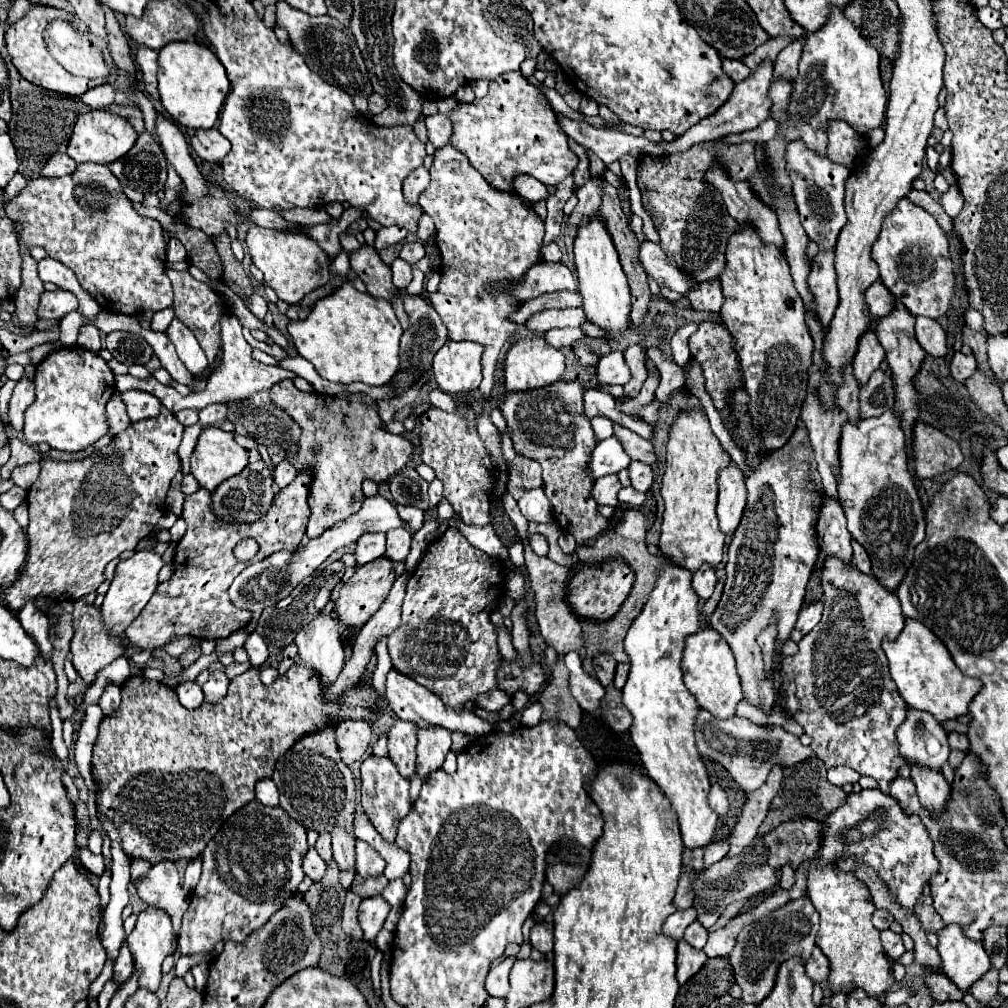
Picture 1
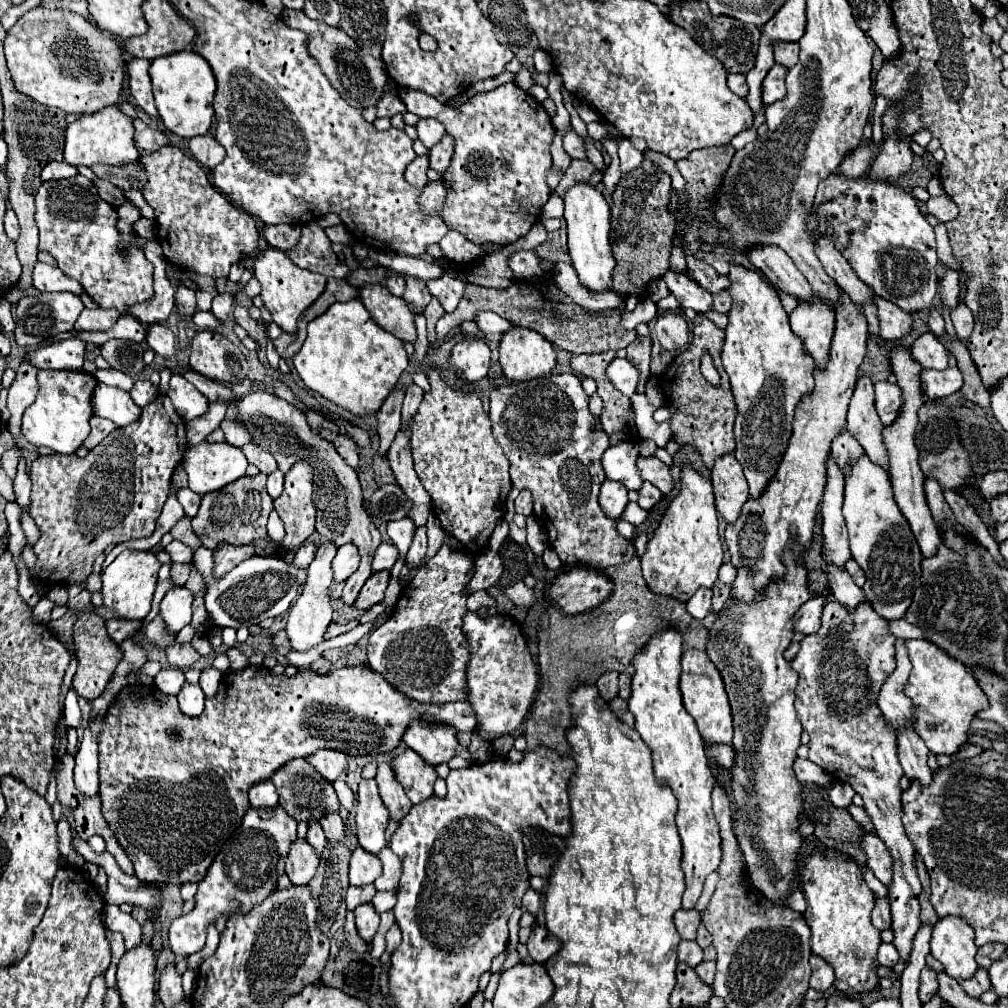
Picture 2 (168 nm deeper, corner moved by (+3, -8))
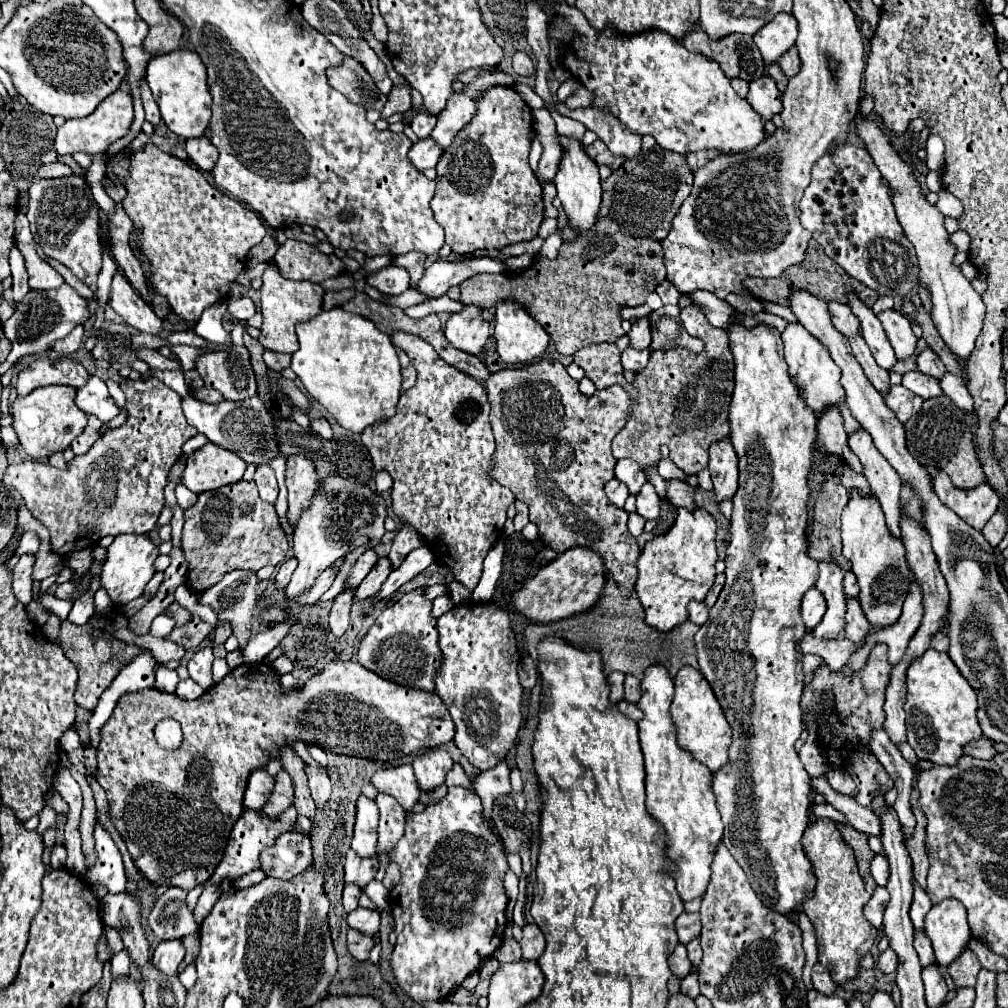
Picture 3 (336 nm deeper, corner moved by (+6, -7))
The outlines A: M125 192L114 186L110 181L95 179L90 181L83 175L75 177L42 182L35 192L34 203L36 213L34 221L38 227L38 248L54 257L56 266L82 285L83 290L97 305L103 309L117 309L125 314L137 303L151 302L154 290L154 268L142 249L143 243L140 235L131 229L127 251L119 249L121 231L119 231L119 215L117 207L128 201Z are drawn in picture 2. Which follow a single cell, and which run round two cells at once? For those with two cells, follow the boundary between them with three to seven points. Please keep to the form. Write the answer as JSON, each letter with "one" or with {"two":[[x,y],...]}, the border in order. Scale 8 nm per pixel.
{"A":{"two":[[93,181],[96,192],[116,208]]}}

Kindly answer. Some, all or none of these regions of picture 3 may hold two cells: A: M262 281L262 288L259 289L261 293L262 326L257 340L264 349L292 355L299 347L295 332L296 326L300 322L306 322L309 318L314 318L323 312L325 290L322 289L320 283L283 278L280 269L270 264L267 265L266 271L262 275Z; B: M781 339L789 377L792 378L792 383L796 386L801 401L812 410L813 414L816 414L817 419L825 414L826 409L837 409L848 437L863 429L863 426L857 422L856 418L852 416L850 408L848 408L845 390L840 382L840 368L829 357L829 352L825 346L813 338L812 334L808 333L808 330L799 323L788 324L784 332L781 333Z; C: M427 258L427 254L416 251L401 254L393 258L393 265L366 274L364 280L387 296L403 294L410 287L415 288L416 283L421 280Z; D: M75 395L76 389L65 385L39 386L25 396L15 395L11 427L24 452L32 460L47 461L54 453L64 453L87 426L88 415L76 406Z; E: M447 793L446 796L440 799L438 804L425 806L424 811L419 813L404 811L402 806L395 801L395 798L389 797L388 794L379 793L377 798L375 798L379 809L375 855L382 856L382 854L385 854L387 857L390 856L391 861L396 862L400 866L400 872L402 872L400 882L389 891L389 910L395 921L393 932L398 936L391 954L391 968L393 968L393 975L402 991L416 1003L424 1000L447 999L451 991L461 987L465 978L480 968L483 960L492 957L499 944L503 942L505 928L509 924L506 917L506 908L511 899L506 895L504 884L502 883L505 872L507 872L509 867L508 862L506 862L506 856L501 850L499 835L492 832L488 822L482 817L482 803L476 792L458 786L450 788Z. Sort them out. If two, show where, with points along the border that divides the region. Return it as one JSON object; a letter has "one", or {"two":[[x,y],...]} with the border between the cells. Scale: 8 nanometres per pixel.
{"A":"one","B":"one","C":{"two":[[392,265],[400,265],[406,270],[411,286]]},"D":"one","E":{"two":[[406,812],[404,815],[403,833],[390,855]]}}

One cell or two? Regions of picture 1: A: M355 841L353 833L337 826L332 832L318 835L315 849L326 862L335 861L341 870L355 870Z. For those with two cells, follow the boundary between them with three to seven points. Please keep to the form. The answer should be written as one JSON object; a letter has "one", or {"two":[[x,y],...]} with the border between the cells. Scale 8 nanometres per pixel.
{"A":{"two":[[331,832],[330,846],[333,859]]}}

